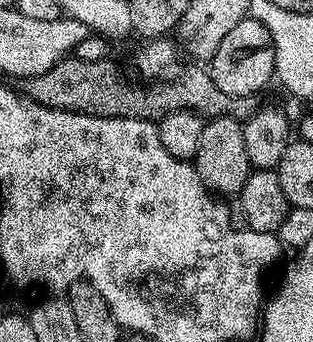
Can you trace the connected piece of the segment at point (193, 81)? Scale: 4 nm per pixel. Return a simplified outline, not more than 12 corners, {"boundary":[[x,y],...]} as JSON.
{"boundary":[[69,56],[27,79],[38,104],[103,118],[190,110],[247,120],[203,65],[142,87],[108,58]]}

